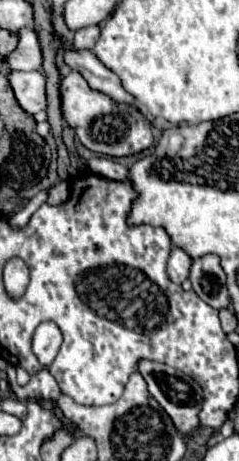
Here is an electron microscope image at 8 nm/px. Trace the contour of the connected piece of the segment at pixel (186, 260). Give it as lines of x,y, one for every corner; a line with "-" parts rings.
179,247
171,249
169,261
167,261
167,275
169,275
169,279
173,283
179,283
181,285
189,277
191,263
193,263
191,257
183,249
179,249

